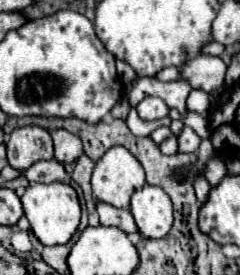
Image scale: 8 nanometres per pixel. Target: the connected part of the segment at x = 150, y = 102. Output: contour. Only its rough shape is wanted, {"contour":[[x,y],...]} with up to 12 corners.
{"contour":[[146,96],[138,106],[142,120],[158,120],[168,114],[164,100]]}

